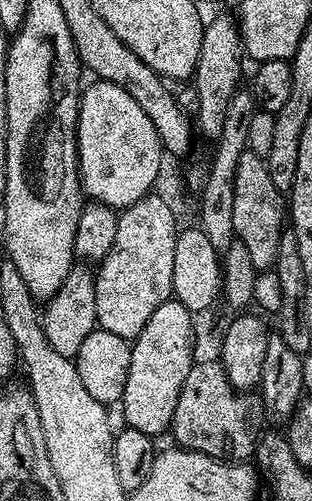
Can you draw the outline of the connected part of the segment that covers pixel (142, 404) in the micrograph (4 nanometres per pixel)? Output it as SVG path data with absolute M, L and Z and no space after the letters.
M170 299L147 318L147 326L131 344L131 370L127 374L127 386L119 401L119 409L125 415L124 423L154 438L160 432L170 431L175 402L179 402L179 390L193 359L193 313L179 301Z

